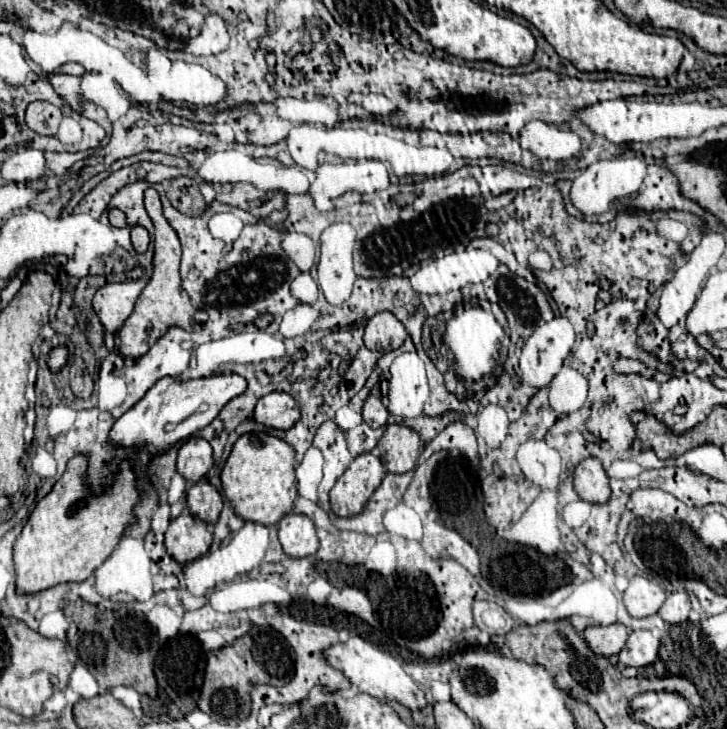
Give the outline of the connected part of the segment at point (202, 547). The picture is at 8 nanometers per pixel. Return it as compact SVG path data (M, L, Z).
M189 513L173 519L165 533L167 553L181 565L205 555L211 547L211 541L213 533L209 531L207 523L199 521L199 517L191 517Z

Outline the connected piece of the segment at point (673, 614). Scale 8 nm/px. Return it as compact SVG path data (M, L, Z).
M675 591L667 595L667 601L663 603L663 607L659 609L659 615L665 623L683 623L687 621L691 611L691 601L689 595L685 591Z

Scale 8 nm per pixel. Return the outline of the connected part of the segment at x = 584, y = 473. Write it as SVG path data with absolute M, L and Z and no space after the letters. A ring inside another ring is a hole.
M583 459L575 469L575 491L589 503L605 503L611 497L609 477L599 459Z

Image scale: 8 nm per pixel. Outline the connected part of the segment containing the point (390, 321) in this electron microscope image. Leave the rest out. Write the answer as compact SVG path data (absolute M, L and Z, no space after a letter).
M389 311L371 317L365 327L365 347L377 353L399 349L405 339L407 339L407 331L403 323Z

